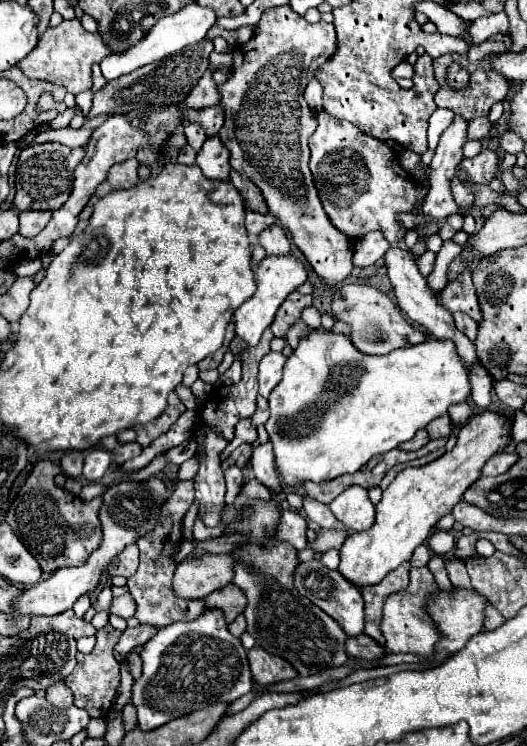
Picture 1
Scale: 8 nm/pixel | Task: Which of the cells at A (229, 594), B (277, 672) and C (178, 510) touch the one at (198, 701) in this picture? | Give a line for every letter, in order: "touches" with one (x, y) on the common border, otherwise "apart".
A: touches (221, 611)
B: touches (249, 667)
C: touches (183, 620)

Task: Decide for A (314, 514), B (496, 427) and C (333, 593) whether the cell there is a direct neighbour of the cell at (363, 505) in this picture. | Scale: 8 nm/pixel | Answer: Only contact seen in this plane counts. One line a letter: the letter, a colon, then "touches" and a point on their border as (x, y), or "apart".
A: touches (337, 517)
B: touches (371, 524)
C: apart

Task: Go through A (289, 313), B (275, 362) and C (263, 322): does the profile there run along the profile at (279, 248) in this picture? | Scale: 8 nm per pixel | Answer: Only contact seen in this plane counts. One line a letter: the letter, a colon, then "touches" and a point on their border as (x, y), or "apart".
A: apart
B: apart
C: touches (278, 255)

